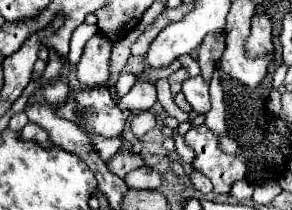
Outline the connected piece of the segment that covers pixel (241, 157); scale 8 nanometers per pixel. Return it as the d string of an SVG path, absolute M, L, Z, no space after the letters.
M205 124L191 128L183 139L193 151L195 151L195 139L197 139L197 149L201 151L195 151L195 159L191 167L203 173L205 177L209 177L215 193L229 193L235 181L245 179L248 173L246 146L242 145L241 153L237 155L229 155L221 151L219 139Z

